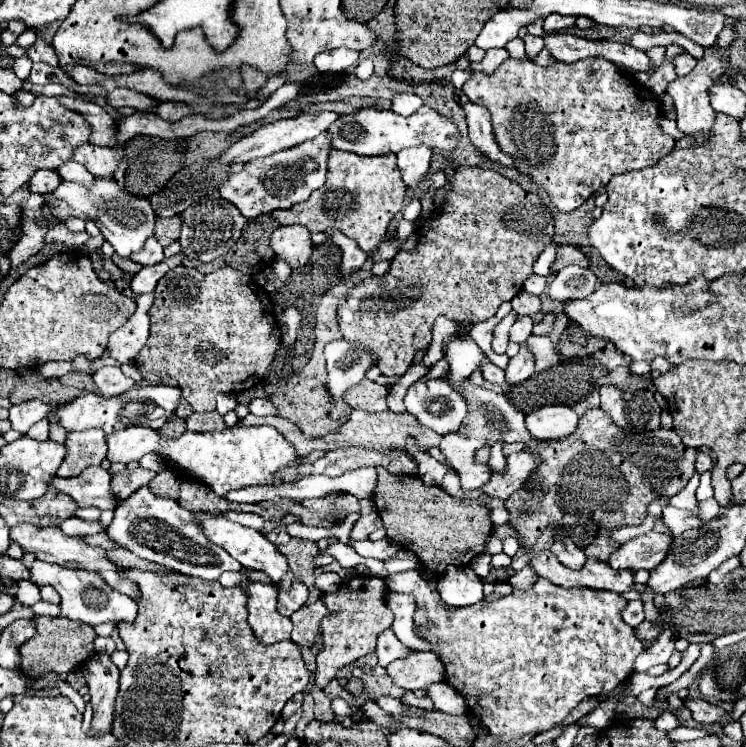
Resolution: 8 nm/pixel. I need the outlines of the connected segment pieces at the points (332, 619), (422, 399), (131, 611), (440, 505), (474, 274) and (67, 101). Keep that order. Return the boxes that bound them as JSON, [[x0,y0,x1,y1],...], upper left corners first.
[[316,575,394,689],[404,379,468,435],[30,561,138,625],[374,467,492,573],[338,167,554,377],[58,97,116,147]]

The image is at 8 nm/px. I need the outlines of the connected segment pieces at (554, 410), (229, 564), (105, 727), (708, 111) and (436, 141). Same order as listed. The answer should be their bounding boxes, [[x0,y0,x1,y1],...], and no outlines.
[[526,405,580,441],[108,487,242,581],[82,655,120,731],[666,45,730,141],[328,105,460,155]]

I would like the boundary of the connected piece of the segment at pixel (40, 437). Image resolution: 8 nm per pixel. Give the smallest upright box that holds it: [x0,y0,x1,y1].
[26,419,50,441]

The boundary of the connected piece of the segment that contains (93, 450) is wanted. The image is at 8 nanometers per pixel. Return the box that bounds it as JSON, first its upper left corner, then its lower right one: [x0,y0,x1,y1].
[58,429,106,477]

